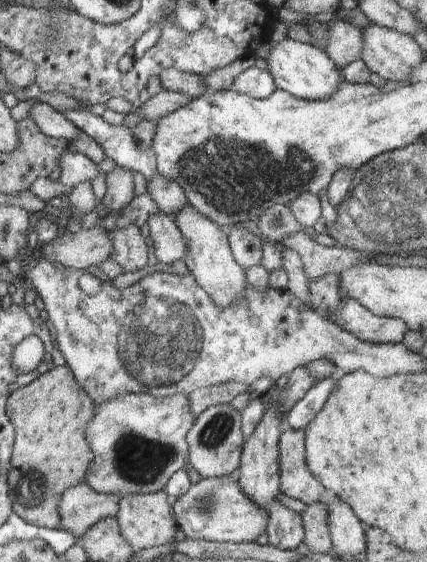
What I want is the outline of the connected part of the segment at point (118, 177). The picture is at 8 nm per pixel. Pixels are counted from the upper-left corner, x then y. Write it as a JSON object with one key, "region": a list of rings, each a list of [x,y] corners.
{"region":[[[118,165],[106,173],[107,190],[102,200],[108,214],[126,207],[135,197],[132,174],[130,170]]]}

